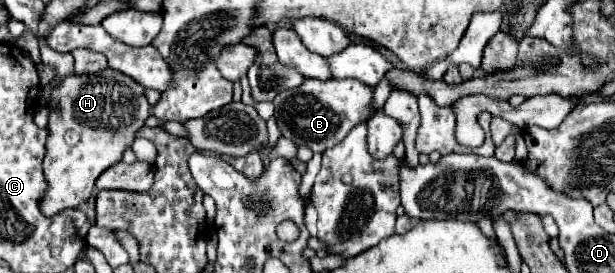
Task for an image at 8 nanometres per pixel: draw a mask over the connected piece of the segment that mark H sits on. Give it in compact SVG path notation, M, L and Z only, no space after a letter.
M106 68L96 74L70 74L66 76L50 94L50 116L48 116L48 140L44 156L44 176L48 180L46 196L40 204L46 216L54 216L64 208L78 208L92 196L96 178L110 166L122 160L124 150L128 150L136 138L136 132L144 128L150 116L150 104L144 96L144 88L130 76Z

